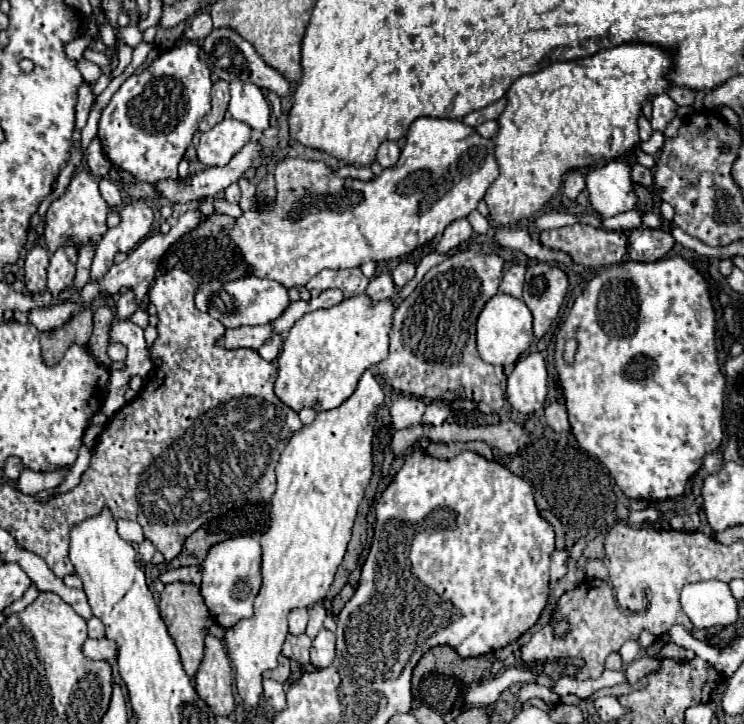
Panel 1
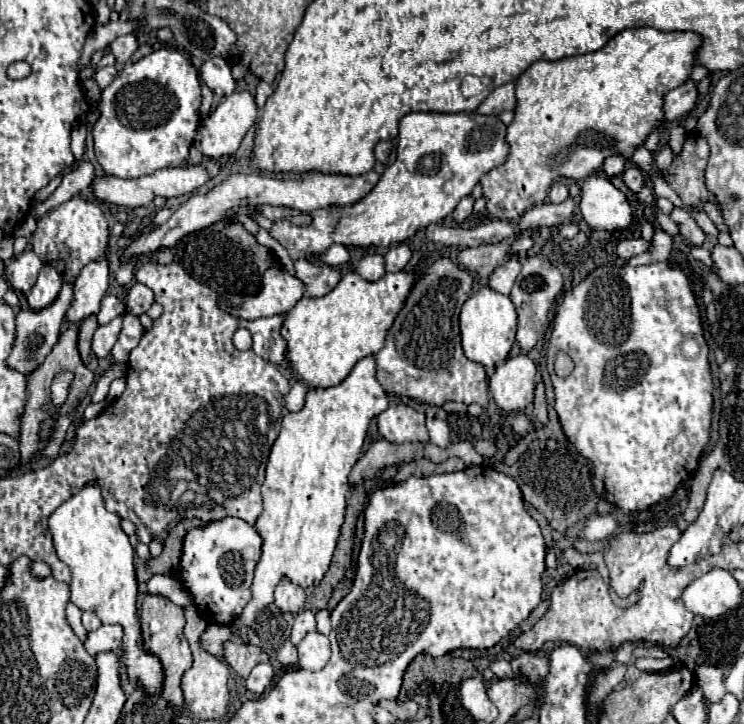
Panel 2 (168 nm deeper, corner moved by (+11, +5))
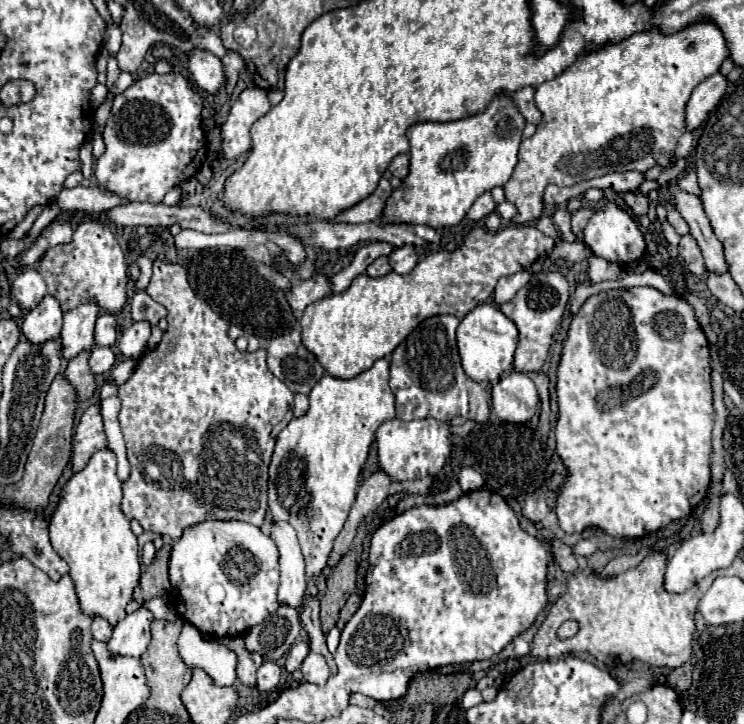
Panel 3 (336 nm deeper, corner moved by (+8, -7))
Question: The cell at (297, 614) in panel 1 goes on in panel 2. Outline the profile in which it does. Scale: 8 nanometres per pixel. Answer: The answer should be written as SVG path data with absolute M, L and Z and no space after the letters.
M281 580L275 588L275 604L281 612L297 614L305 604L305 588L293 584L291 580Z

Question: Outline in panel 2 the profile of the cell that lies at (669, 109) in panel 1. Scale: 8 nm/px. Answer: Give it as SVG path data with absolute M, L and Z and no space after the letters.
M687 80L685 84L681 84L679 88L671 90L665 96L665 120L667 122L679 122L683 120L699 102L699 92L697 92L697 82Z

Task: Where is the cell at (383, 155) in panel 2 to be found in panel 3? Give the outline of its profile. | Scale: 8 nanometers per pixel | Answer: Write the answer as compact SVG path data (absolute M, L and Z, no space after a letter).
M398 154L398 156L390 162L388 170L390 170L396 178L402 180L402 178L408 174L408 154Z

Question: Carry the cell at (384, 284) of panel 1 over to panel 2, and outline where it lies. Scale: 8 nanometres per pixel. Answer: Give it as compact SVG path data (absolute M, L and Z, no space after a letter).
M369 254L369 256L365 256L365 258L357 264L355 272L361 274L365 280L375 282L375 280L379 280L379 278L385 274L385 260L383 260L381 254Z

